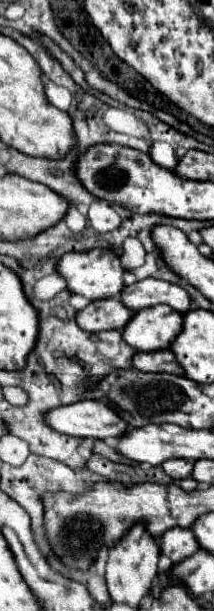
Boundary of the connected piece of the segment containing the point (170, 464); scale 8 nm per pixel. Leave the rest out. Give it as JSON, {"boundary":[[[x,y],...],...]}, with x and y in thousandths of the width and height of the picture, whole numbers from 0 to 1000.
{"boundary":[[[785,751],[757,758],[757,768],[813,784],[869,784],[897,777],[897,764],[907,764],[907,755],[879,755],[879,751]]]}

